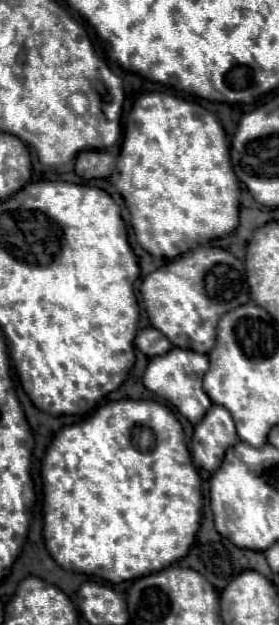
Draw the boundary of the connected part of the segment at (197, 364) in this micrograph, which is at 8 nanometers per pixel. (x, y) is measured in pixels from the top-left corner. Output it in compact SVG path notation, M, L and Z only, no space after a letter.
M171 348L167 354L149 358L149 366L143 374L143 384L147 390L151 390L159 398L163 398L171 406L175 406L191 424L197 424L197 422L201 422L203 414L211 406L211 400L207 398L207 394L201 388L201 380L203 380L203 374L207 372L207 366L209 366L209 362L207 362L205 354L185 350L185 348Z

